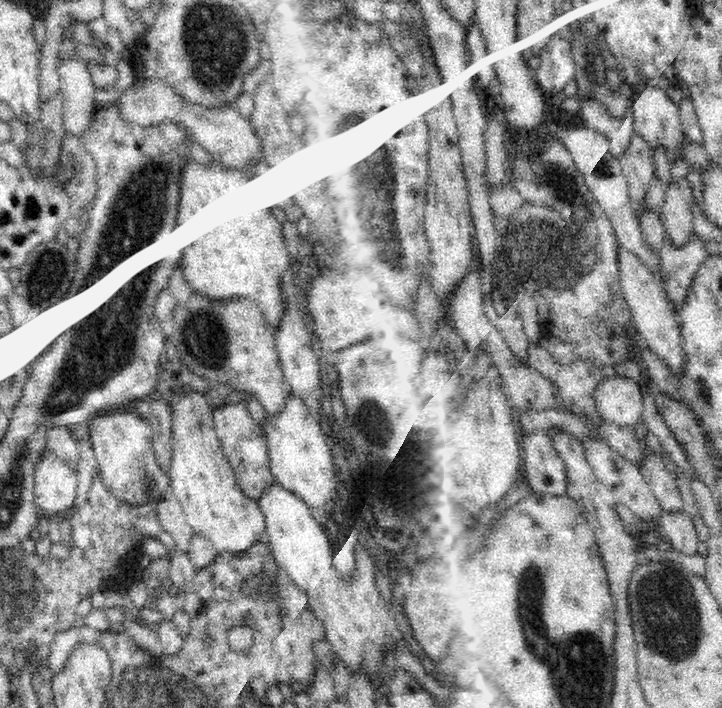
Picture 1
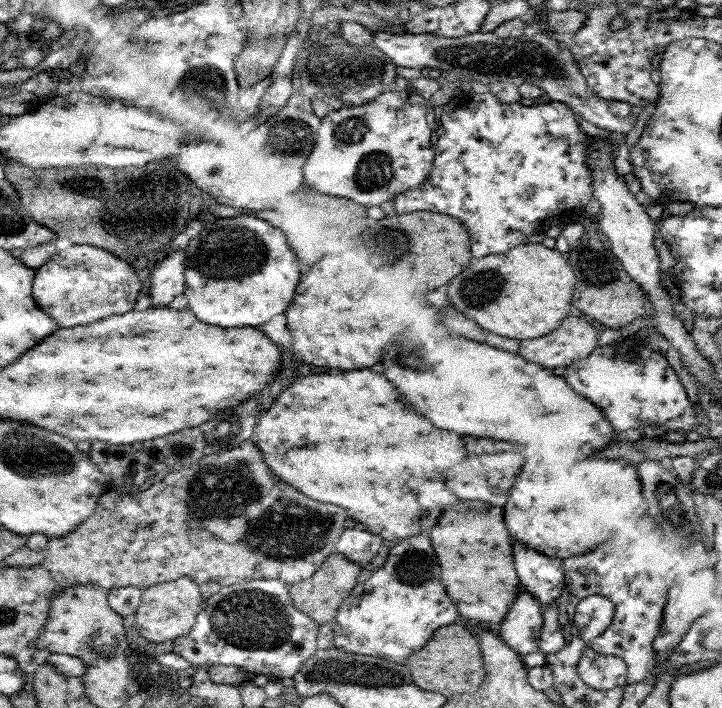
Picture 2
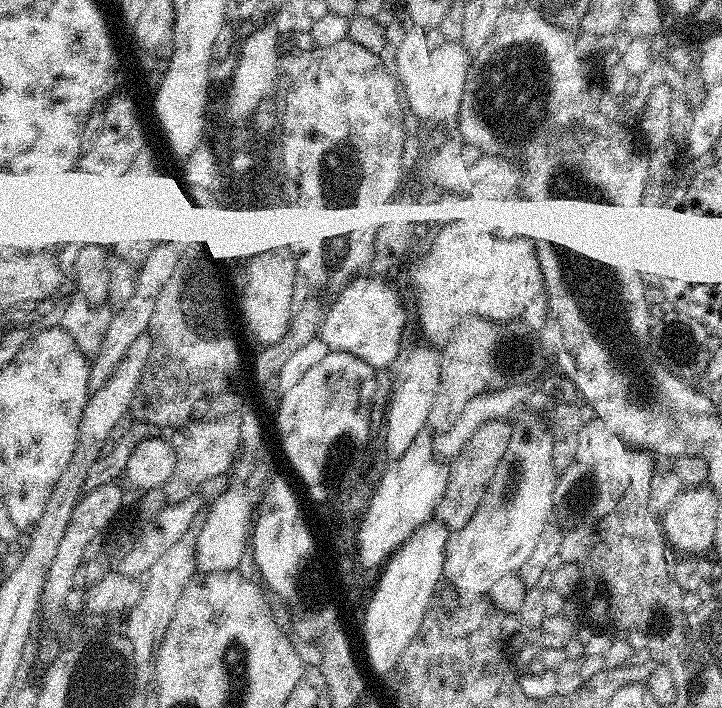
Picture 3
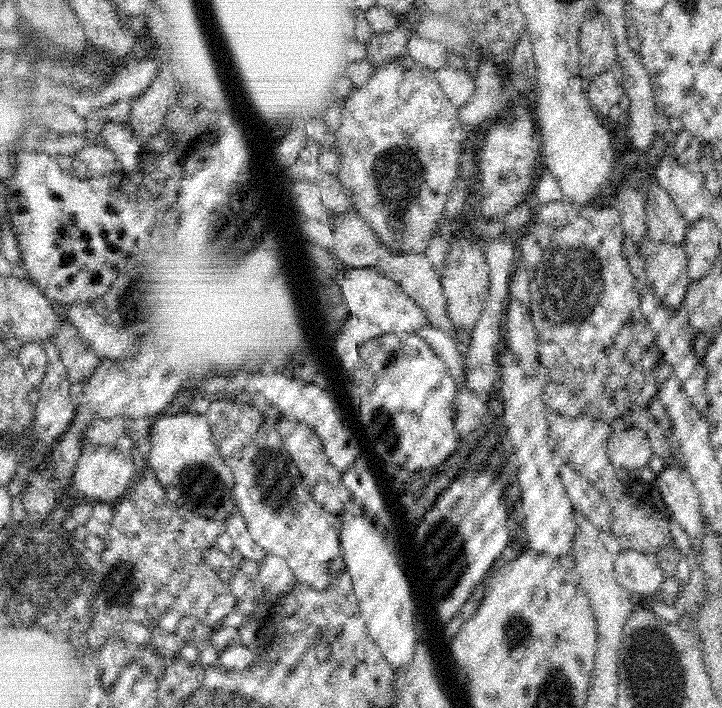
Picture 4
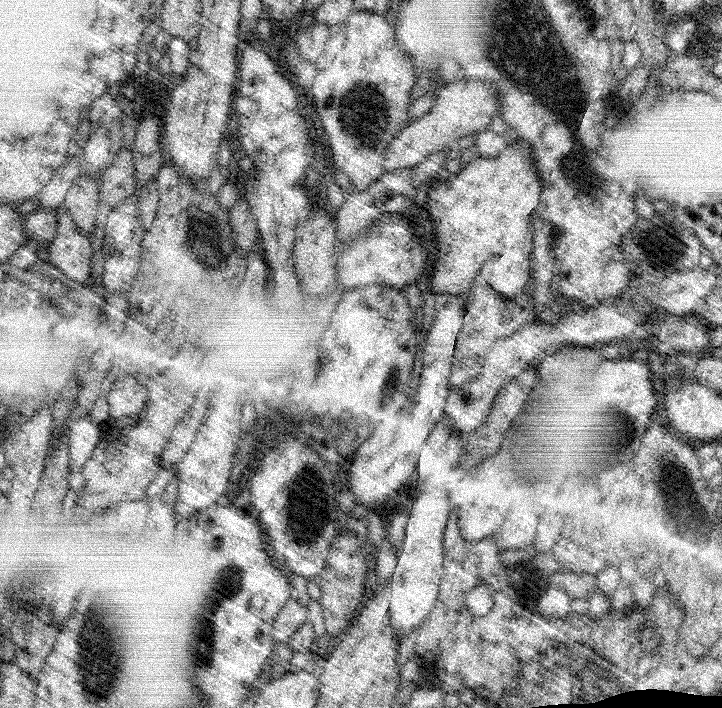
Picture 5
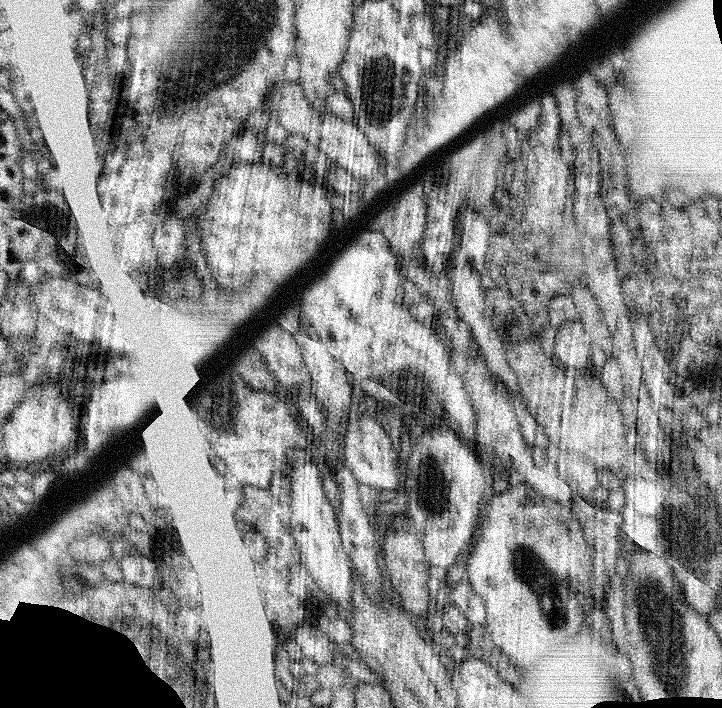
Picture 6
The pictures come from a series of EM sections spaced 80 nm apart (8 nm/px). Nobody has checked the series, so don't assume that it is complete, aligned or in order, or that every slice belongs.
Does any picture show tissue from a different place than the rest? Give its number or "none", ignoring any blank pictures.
2

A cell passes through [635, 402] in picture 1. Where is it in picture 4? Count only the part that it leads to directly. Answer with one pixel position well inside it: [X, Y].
[630, 449]

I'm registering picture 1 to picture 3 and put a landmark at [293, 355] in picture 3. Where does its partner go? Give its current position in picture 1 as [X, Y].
[420, 319]

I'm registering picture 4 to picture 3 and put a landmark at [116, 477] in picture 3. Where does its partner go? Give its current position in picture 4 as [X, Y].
[656, 464]

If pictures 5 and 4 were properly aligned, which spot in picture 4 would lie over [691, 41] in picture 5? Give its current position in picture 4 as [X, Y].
[112, 98]

